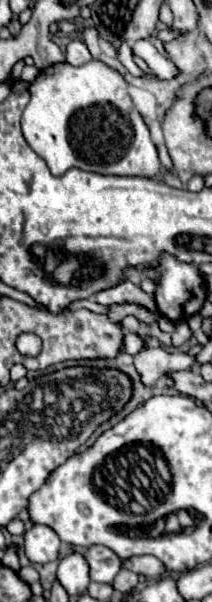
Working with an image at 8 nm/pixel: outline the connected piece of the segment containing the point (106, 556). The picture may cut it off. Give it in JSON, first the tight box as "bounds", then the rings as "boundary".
{"bounds":[83,546,121,584],"boundary":[[[91,546],[83,556],[91,568],[93,582],[111,584],[115,574],[121,570],[121,560],[107,546]]]}

